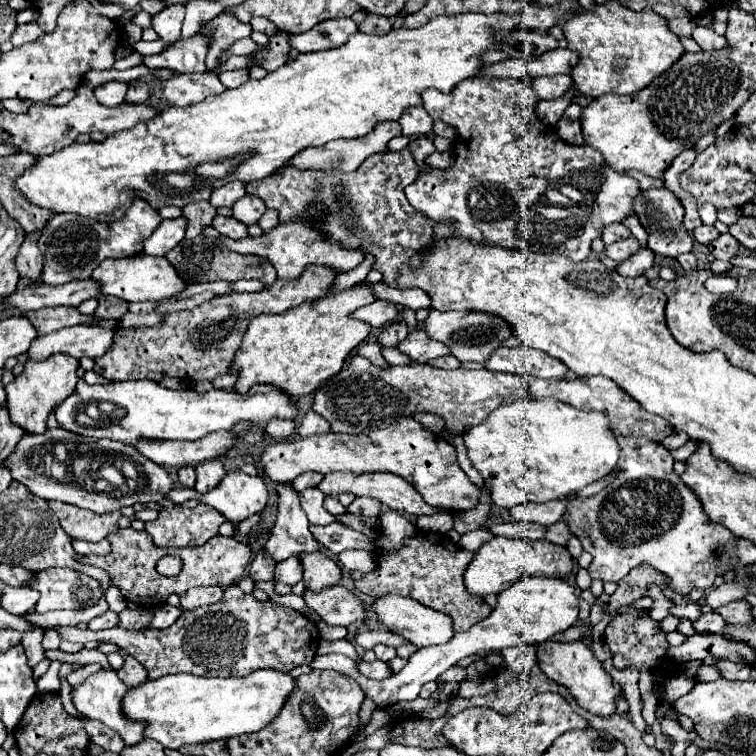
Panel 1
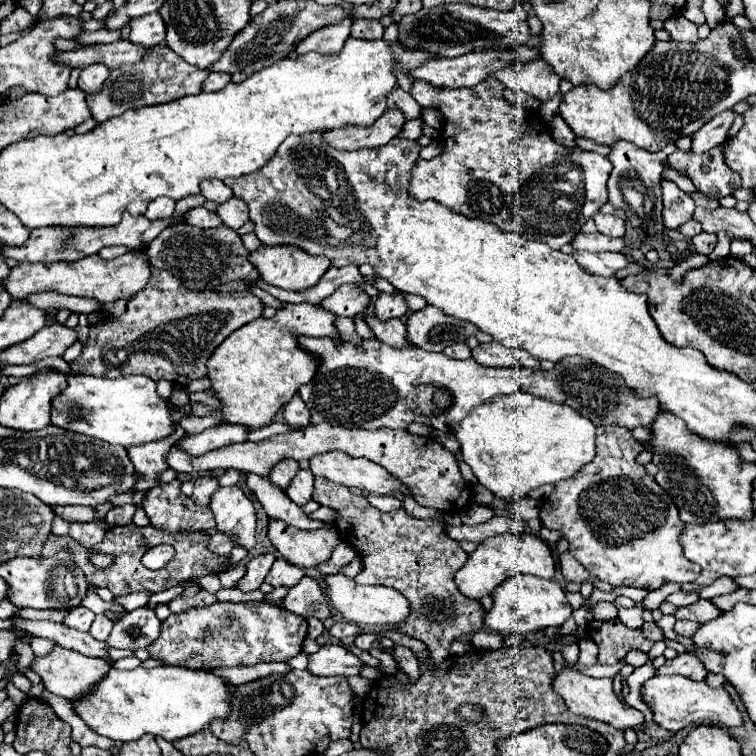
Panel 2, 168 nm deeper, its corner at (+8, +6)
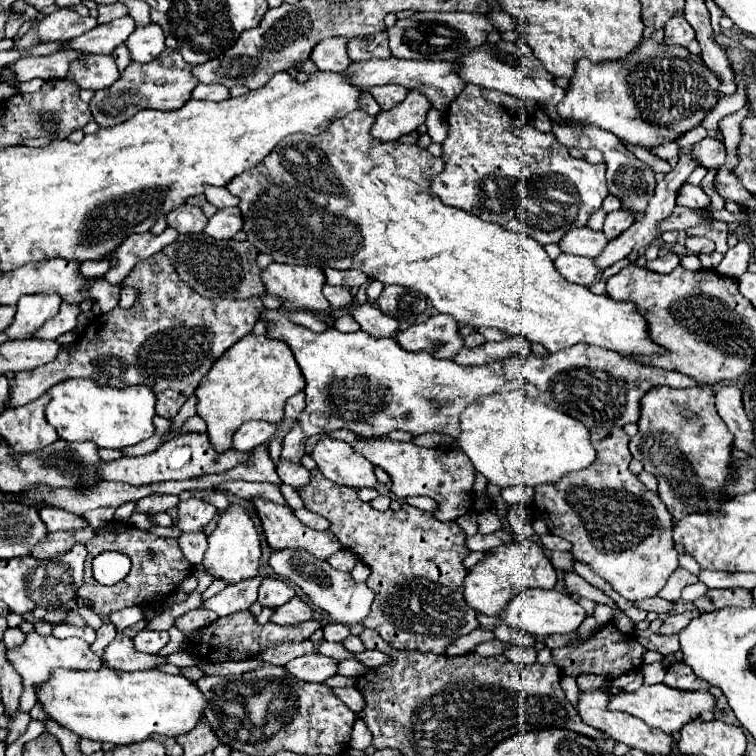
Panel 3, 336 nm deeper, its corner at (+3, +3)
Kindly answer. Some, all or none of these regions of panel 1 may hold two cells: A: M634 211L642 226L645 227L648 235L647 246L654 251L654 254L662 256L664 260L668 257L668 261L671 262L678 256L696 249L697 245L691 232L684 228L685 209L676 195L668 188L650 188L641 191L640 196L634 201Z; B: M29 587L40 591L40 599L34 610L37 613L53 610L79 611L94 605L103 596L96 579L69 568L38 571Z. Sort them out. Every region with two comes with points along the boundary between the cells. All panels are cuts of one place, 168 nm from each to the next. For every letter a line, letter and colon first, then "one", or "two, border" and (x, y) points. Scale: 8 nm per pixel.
A: one
B: one

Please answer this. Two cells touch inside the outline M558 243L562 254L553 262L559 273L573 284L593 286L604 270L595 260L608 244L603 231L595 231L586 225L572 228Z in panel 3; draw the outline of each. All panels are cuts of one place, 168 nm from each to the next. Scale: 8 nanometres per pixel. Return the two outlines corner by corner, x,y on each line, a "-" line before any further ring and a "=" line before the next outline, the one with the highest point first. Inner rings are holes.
585,225
567,231
558,243
562,253
595,259
605,251
608,241
603,231
595,231
=
562,253
553,260
557,270
573,284
582,284
591,287
593,282
603,274
604,268
597,265
596,260
585,256

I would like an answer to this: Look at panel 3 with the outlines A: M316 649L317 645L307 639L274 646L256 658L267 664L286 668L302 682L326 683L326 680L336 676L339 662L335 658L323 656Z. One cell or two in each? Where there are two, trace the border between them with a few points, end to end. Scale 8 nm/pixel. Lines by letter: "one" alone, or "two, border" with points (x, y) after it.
A: two, border (316, 651), (298, 655), (291, 659), (284, 667)

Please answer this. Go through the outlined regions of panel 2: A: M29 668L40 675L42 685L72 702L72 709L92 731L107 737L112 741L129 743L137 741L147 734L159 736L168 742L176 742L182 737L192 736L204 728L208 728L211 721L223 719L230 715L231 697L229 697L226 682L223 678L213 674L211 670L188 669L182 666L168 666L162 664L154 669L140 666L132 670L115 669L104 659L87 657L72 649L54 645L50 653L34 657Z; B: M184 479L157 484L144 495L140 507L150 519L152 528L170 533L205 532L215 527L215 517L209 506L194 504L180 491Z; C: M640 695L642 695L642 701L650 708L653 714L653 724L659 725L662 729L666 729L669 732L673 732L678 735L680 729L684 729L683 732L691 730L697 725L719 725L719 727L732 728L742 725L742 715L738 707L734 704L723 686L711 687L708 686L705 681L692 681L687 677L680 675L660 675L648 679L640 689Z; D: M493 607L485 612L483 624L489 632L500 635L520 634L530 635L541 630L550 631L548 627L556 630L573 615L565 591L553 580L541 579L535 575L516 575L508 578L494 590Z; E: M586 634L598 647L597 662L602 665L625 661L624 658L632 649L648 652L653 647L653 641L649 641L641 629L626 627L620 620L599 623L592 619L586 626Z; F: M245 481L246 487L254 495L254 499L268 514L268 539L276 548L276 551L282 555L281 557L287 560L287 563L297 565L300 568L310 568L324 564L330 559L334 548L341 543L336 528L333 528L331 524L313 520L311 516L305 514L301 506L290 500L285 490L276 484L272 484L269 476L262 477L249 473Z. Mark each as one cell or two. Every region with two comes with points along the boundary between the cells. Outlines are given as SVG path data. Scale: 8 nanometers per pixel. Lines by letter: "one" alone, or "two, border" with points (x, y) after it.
A: two, border (111, 666), (86, 694), (71, 701)
B: one
C: one
D: one
E: one
F: two, border (269, 518), (281, 519), (292, 527), (302, 529), (320, 528), (327, 525)

